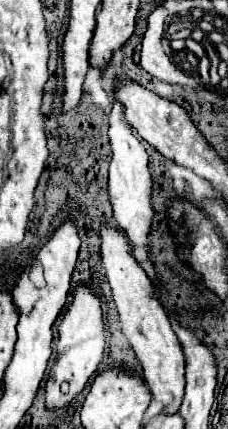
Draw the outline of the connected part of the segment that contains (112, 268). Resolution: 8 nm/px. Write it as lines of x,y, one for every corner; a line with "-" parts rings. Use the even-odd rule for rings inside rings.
112,219
100,225
100,257
106,269
106,281
112,289
112,301
116,305
122,331
130,341
140,365
146,385
154,399
164,403
166,413
176,413
184,395
184,353
170,327
168,315
164,313
154,287
146,273
140,269
136,259
130,255
128,237
120,231

